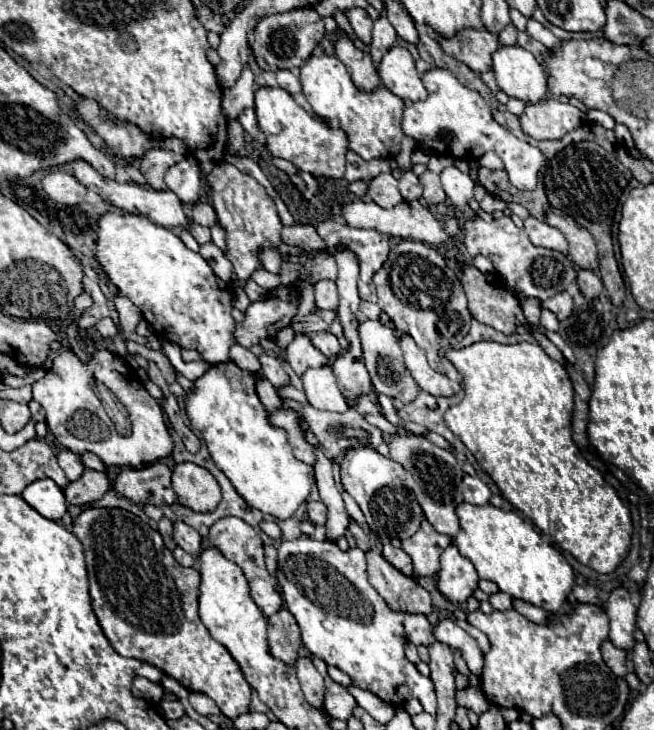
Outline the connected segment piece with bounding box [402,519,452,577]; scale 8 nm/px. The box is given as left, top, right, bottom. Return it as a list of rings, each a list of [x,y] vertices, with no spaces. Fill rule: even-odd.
[[[426,519],[420,523],[416,535],[402,541],[402,549],[412,559],[412,573],[416,577],[432,577],[440,571],[440,553],[452,545],[450,535],[438,533]]]

